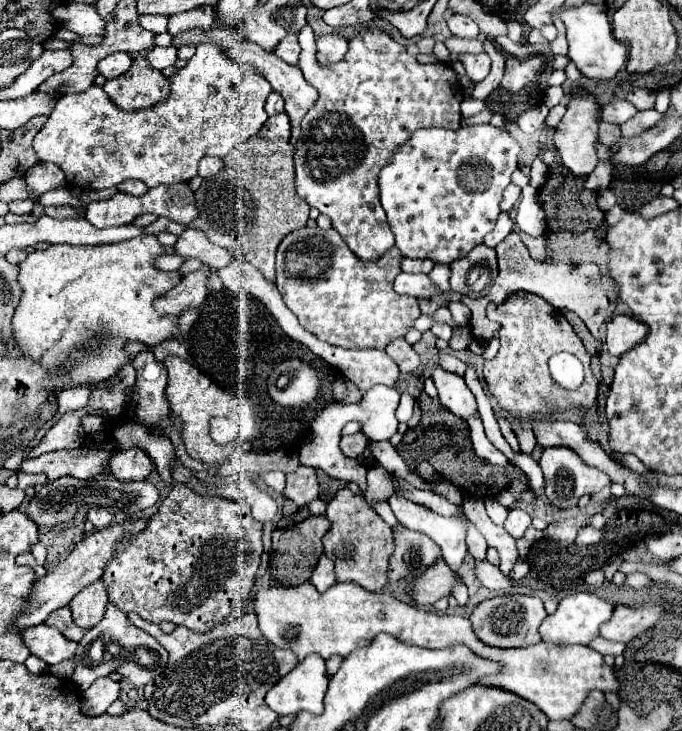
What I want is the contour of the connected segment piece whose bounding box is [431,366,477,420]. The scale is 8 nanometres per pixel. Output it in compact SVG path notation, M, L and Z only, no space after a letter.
M433 366L431 380L435 382L435 386L439 390L439 400L447 410L451 410L453 414L457 414L465 420L477 412L475 396L467 388L463 376L441 370L441 366Z

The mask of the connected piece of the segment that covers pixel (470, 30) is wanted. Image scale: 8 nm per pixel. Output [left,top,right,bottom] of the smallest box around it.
[447,14,479,38]

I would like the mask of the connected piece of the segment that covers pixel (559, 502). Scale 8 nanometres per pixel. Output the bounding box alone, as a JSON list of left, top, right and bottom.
[539,446,611,510]

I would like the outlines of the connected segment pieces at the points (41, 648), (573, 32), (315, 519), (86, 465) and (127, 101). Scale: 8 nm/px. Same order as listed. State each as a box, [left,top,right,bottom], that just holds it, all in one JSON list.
[[23,624,77,666],[555,4,627,80],[271,516,331,586],[21,448,109,478],[103,58,169,110]]

